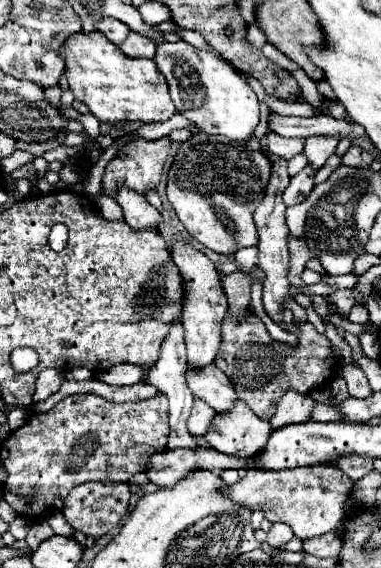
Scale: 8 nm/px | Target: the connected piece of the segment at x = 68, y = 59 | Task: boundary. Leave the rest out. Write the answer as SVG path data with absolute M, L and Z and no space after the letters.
M99 31L93 33L75 33L65 39L59 47L61 57L65 59L65 77L73 95L89 107L89 111L107 123L115 121L167 121L177 111L165 77L157 69L153 59L131 59L121 53L121 49Z

